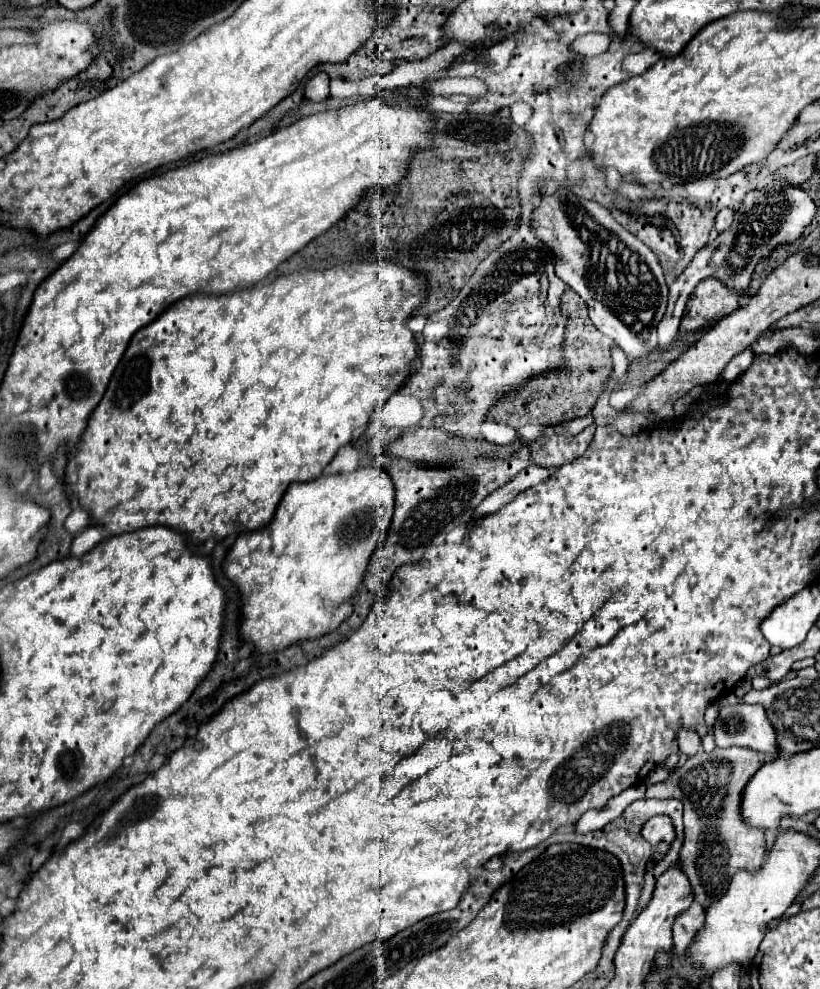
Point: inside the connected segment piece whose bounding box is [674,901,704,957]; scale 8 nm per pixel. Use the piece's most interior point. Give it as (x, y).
(685, 928)

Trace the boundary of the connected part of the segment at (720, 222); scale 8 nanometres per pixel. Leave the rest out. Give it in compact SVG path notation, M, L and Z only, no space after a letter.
M722 209L716 215L716 229L718 229L718 233L724 231L724 229L728 229L732 225L732 221L734 221L734 213L730 209Z

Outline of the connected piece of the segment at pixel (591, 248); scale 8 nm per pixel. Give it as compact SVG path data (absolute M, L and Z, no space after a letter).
M560 187L552 195L542 191L530 227L536 239L550 249L554 273L584 299L592 323L604 335L612 337L632 359L646 357L658 347L656 325L666 311L668 299L664 273L654 251L626 231L608 207L572 195L568 187Z

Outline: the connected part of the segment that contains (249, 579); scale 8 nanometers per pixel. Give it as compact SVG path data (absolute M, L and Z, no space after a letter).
M376 467L356 469L346 475L322 475L308 483L292 483L268 527L240 535L222 563L224 575L240 593L240 639L252 645L256 653L276 653L300 641L336 631L352 613L352 603L348 601L358 591L370 557L388 531L392 511L392 481L386 471Z

